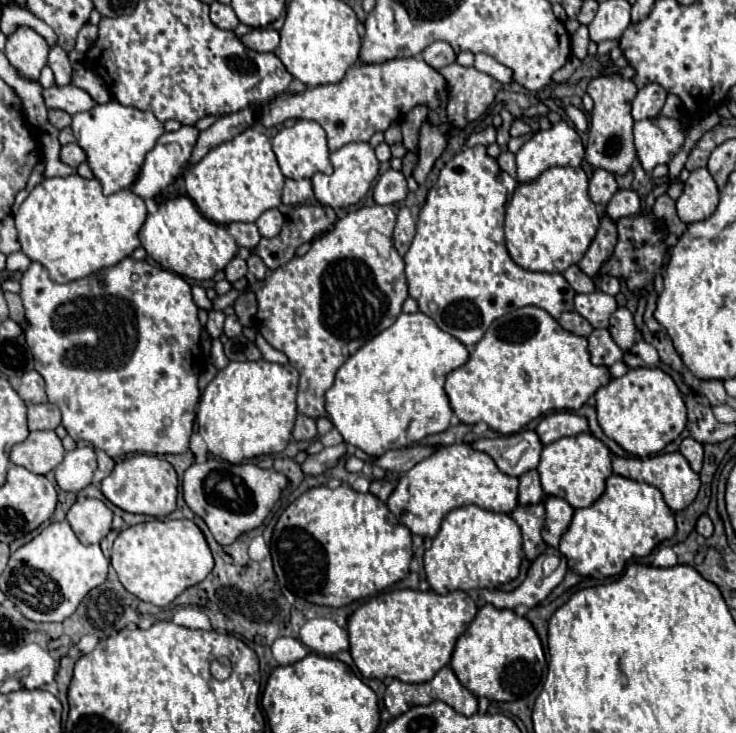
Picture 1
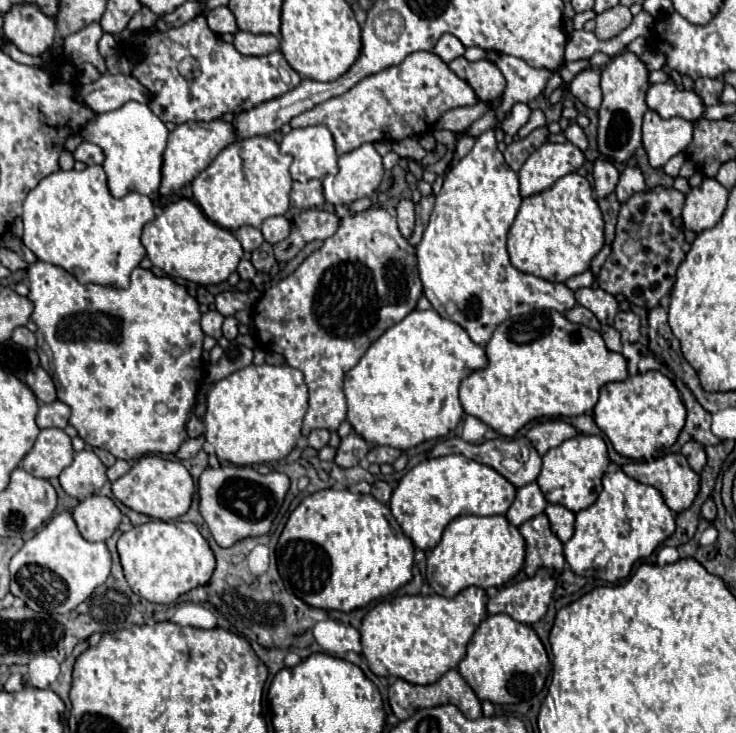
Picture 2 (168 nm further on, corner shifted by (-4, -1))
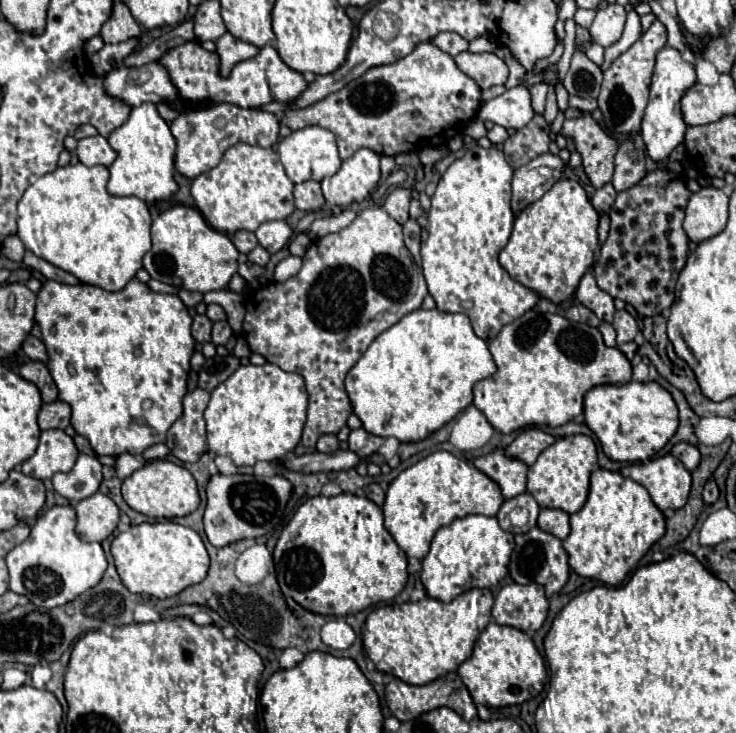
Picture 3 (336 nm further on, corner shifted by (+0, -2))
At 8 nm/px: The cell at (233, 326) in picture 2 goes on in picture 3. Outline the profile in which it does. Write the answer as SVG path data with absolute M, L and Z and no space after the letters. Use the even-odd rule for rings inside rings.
M214 322L214 328L212 328L212 344L226 344L228 338L232 336L232 328L228 322Z

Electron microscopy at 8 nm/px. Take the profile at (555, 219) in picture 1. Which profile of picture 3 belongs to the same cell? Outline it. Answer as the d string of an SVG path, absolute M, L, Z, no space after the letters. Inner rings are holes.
M562 178L540 200L532 202L516 216L512 236L500 252L500 264L514 280L524 284L526 288L536 290L542 298L548 298L554 304L558 304L574 294L580 278L594 262L596 248L598 248L598 212L592 208L584 188L576 180Z

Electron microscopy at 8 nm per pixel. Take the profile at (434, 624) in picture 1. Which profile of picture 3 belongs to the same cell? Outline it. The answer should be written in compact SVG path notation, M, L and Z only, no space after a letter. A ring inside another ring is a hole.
M472 588L468 592L462 592L452 602L442 602L434 598L424 598L420 602L404 602L404 604L386 604L370 612L364 624L364 652L366 656L376 664L376 670L394 674L406 684L428 684L448 672L454 672L470 654L472 646L478 638L478 634L486 628L490 622L490 610L492 610L494 598L488 588Z

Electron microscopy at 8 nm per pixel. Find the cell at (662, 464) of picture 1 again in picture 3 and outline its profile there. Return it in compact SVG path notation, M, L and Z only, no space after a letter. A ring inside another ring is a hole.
M672 454L644 462L630 464L620 470L626 478L642 484L658 510L678 510L686 504L690 494L690 472Z

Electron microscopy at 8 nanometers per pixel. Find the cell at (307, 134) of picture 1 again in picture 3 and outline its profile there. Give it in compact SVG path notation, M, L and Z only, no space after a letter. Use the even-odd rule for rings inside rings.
M306 126L306 128L296 130L290 136L282 138L280 144L278 144L278 154L280 154L280 162L286 168L288 178L294 184L300 184L300 182L306 182L306 180L320 182L322 178L336 174L340 164L342 164L342 160L338 156L334 134L330 130L320 128L320 126Z

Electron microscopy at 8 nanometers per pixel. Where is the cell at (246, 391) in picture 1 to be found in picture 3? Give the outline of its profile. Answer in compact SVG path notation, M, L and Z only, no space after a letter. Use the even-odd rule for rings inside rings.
M270 362L264 366L240 366L226 382L212 390L204 410L208 450L216 456L230 456L236 466L254 466L258 460L280 460L300 442L306 406L308 394L300 374L284 372Z

